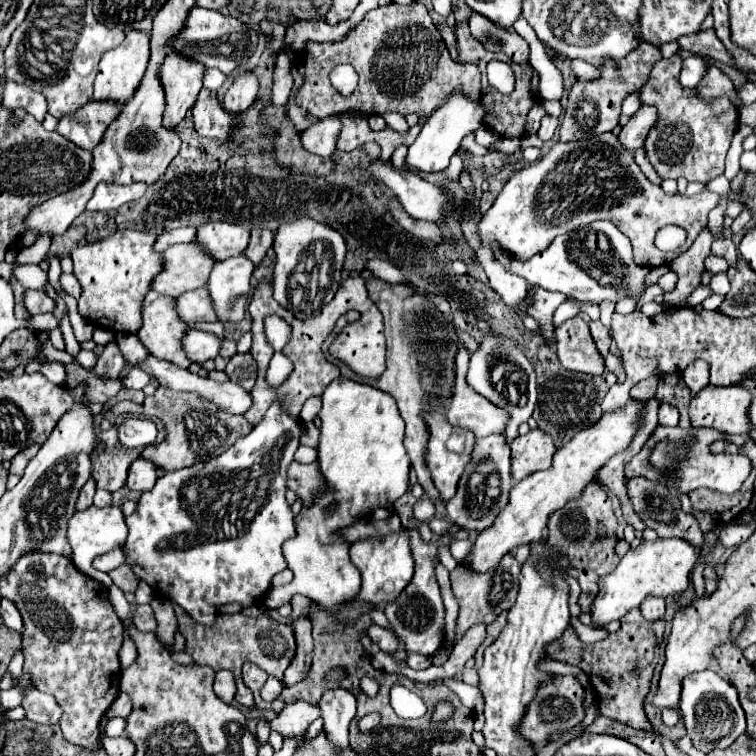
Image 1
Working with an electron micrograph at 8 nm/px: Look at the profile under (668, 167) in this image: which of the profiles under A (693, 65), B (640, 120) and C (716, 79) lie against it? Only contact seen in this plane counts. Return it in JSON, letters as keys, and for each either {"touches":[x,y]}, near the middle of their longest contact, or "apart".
{"A":{"touches":[679,79]},"B":{"touches":[655,120]},"C":{"touches":[715,98]}}

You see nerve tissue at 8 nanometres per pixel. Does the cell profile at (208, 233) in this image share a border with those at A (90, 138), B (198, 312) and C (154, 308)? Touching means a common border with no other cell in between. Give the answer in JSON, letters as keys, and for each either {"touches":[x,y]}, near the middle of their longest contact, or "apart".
{"A":"apart","B":"apart","C":"apart"}

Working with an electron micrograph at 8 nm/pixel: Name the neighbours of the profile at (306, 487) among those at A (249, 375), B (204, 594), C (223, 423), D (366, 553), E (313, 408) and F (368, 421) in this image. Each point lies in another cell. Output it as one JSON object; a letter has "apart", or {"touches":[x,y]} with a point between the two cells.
{"A":"apart","B":{"touches":[286,474]},"C":"apart","D":"apart","E":"apart","F":{"touches":[321,489]}}

